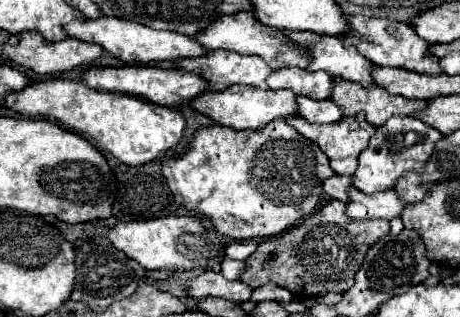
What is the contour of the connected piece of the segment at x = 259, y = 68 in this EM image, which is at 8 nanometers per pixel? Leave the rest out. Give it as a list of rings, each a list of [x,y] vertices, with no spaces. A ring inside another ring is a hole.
[[[213,50],[205,56],[183,58],[177,62],[179,70],[195,70],[209,82],[209,90],[225,90],[233,84],[245,84],[267,90],[267,76],[271,68],[259,56],[241,56],[237,52]]]

